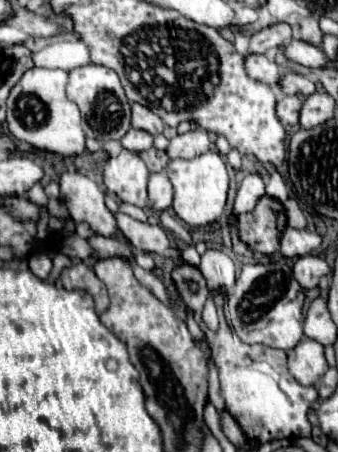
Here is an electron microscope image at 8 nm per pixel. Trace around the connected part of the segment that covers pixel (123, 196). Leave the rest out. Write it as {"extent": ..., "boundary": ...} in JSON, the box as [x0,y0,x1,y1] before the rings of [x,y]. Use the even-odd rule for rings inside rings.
{"extent":[104,149,150,207],"boundary":[[[126,149],[118,157],[108,159],[104,167],[104,185],[108,191],[116,193],[120,201],[132,203],[136,207],[146,207],[148,177],[150,173],[144,161]]]}

